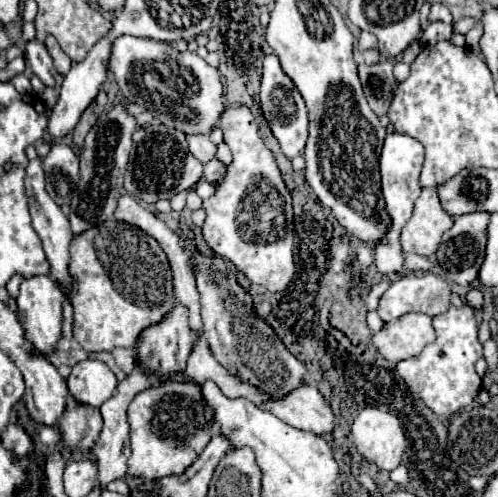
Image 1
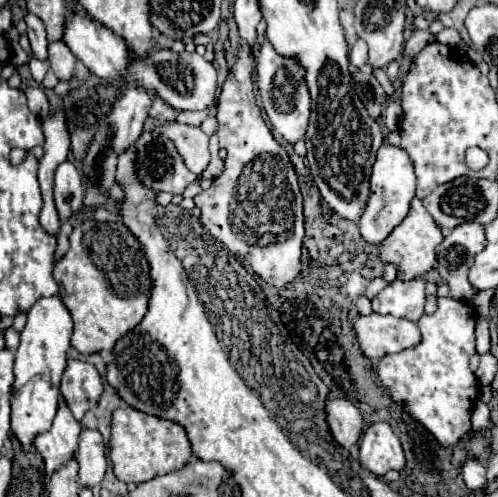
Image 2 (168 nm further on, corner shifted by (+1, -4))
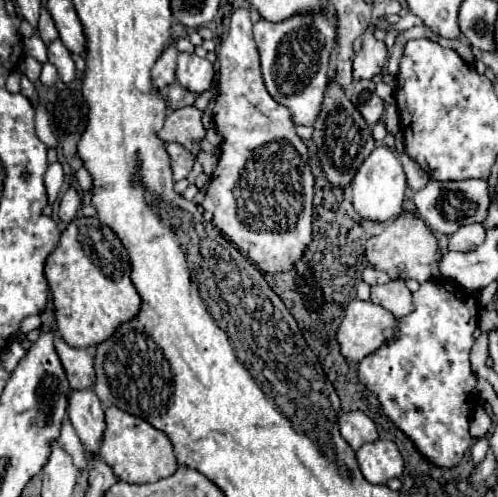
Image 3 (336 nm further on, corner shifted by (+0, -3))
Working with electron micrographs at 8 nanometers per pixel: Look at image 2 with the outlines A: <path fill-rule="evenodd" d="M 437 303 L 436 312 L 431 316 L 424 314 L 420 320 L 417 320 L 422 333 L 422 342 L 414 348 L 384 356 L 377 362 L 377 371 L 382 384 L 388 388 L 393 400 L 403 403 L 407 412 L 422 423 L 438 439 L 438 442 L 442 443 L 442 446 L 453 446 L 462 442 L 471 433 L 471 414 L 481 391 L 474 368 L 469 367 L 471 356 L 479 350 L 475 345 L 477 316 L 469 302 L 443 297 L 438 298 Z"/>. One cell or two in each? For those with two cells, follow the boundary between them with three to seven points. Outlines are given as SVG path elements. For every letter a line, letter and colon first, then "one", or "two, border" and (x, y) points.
A: one

